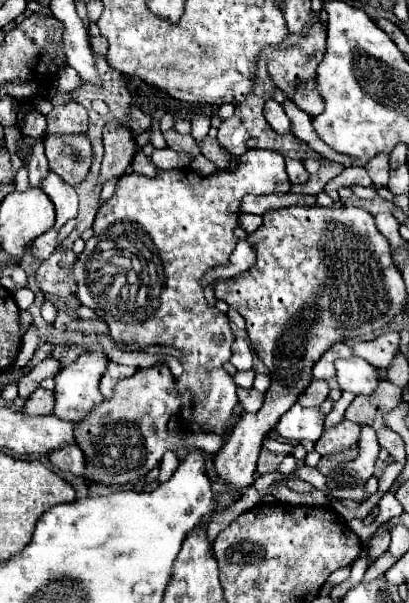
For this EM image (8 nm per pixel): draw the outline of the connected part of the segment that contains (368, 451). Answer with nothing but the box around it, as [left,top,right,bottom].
[325,426,380,502]

